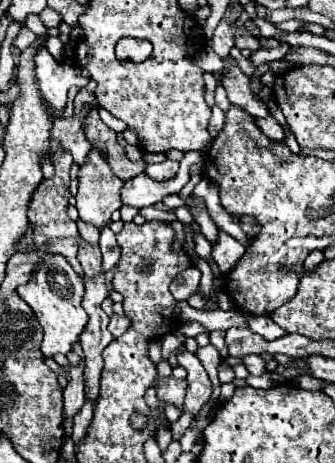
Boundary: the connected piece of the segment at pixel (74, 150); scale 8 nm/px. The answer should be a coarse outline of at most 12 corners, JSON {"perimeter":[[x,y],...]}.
{"perimeter":[[86,106],[72,118],[54,120],[50,140],[72,154],[74,166],[88,164],[92,150],[82,132]]}

